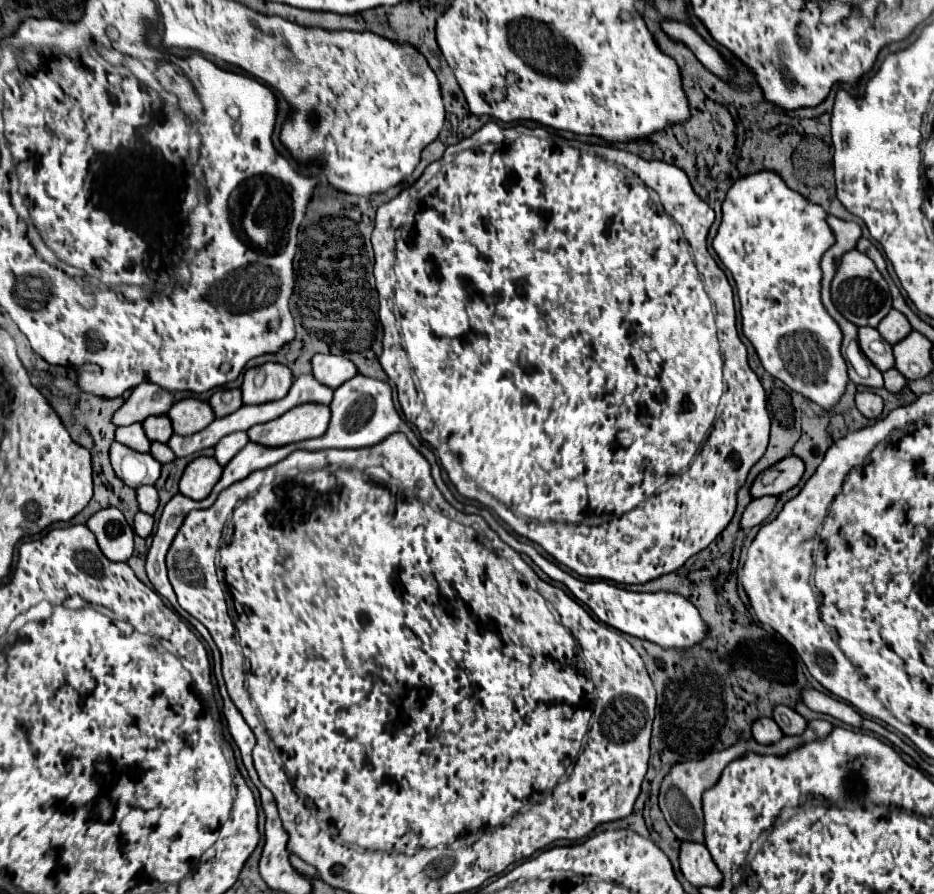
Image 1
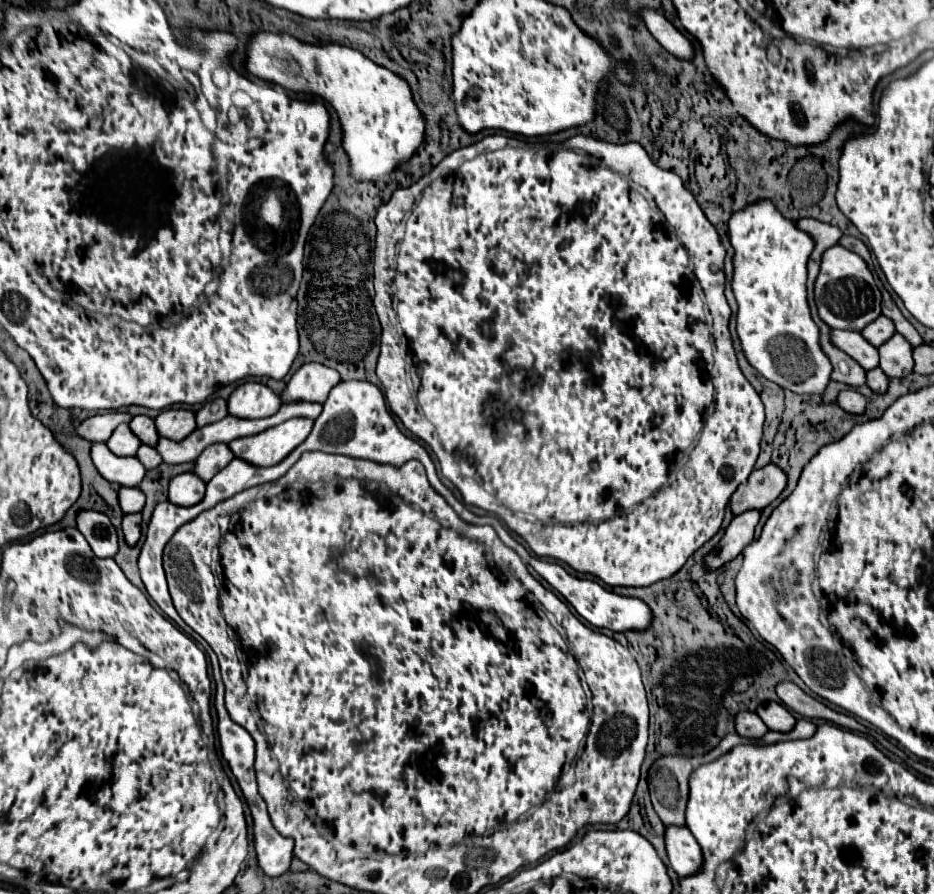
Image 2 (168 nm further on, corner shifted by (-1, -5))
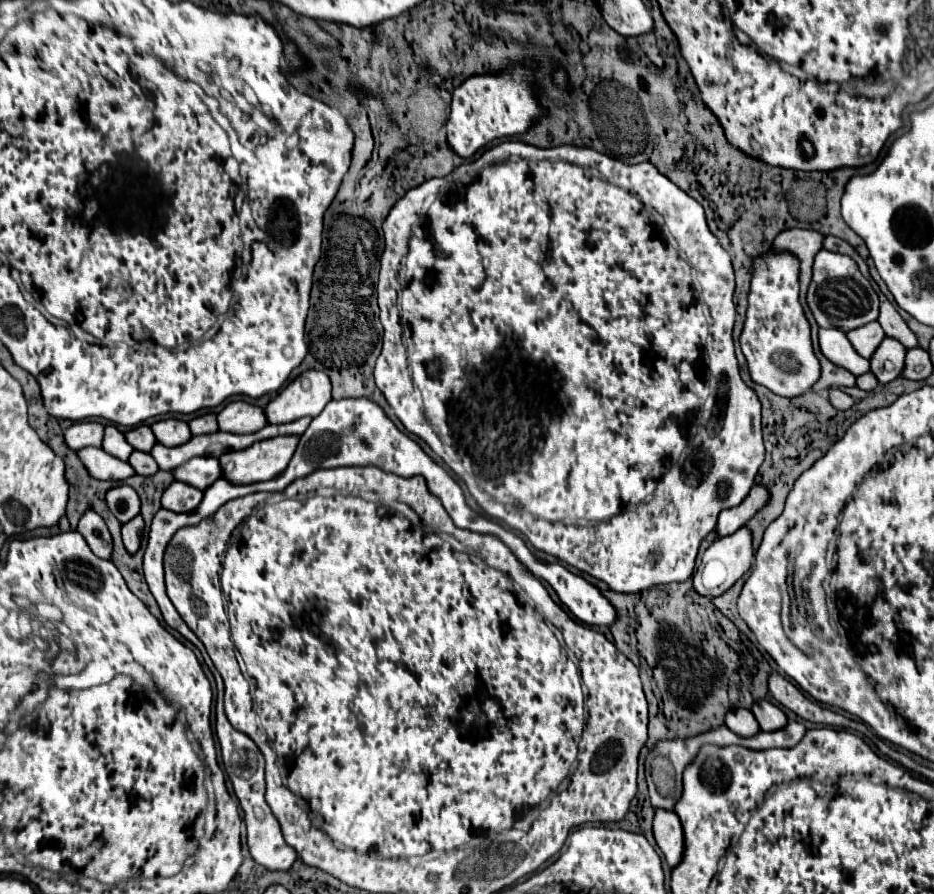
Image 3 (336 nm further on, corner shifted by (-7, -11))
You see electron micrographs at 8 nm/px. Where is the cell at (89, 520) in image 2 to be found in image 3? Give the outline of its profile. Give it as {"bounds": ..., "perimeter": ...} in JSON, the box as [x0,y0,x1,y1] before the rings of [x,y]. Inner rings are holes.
{"bounds":[77,511,113,559],"perimeter":[[[87,511],[81,521],[77,531],[87,539],[91,551],[101,557],[101,559],[109,559],[111,551],[113,551],[113,539],[109,535],[109,529],[105,525],[105,521],[95,513],[95,511]]]}

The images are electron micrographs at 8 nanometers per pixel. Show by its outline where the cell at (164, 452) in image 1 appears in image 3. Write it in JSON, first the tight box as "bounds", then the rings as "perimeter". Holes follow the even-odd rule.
{"bounds":[129,451,159,475],"perimeter":[[[133,451],[129,457],[129,463],[131,463],[131,467],[135,467],[137,475],[155,475],[159,471],[159,465],[151,457],[151,453]]]}

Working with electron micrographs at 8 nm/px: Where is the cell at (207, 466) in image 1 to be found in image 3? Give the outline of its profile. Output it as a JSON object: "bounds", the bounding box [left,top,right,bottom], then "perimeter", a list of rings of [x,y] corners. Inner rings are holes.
{"bounds":[161,481,203,513],"perimeter":[[[175,481],[163,493],[161,505],[169,511],[175,511],[175,513],[191,513],[199,507],[201,501],[203,501],[203,491],[191,487],[189,483]]]}

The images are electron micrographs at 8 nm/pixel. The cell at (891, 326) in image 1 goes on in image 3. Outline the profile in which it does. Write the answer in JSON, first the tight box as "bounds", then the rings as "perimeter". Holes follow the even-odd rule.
{"bounds":[847,321,885,359],"perimeter":[[[875,321],[875,323],[867,323],[867,327],[859,327],[855,331],[847,333],[851,345],[855,347],[855,351],[859,355],[863,355],[865,359],[871,359],[871,355],[875,353],[875,349],[881,345],[881,341],[885,339],[885,331],[883,327]]]}

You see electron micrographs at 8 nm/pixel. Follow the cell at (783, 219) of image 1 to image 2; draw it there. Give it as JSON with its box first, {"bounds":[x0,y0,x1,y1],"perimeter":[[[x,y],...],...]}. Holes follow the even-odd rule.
{"bounds":[729,201,831,395],"perimeter":[[[759,201],[733,213],[729,239],[735,249],[733,293],[739,305],[737,335],[749,365],[783,389],[821,395],[831,379],[831,361],[819,347],[819,329],[807,305],[805,281],[813,239],[799,231],[795,221],[785,219],[771,201]]]}

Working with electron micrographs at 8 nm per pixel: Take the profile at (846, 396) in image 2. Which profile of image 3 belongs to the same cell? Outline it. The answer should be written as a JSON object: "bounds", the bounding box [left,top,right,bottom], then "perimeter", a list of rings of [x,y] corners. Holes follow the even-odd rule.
{"bounds":[829,389,855,411],"perimeter":[[[829,389],[829,401],[839,411],[847,411],[847,409],[851,409],[855,405],[855,399],[849,397],[847,393],[839,391],[839,389]]]}

